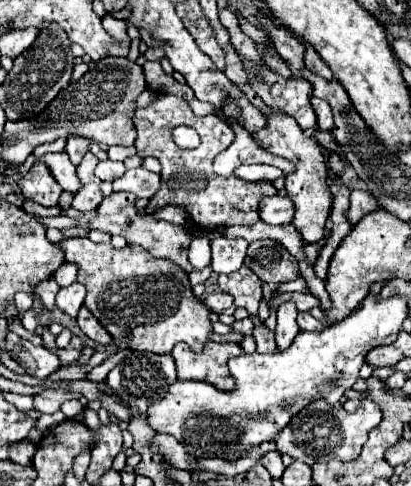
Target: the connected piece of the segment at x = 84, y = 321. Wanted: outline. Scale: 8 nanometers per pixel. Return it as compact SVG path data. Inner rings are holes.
M85 306L79 310L77 324L79 324L79 328L83 330L83 334L85 334L87 338L95 340L97 344L103 344L103 346L111 344L111 338L109 338L109 334L107 334L107 330L93 318L93 314L91 314Z

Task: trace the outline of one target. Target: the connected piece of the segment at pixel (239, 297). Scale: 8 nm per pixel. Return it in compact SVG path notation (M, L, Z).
M241 266L239 272L221 274L219 286L223 292L229 292L235 298L235 306L243 306L249 314L257 316L261 302L261 282L247 266Z

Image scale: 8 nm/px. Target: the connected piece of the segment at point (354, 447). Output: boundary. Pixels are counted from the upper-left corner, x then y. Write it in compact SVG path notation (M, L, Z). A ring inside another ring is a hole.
M315 400L307 404L291 422L275 436L277 450L281 454L289 454L299 462L305 462L313 466L315 462L327 462L331 458L337 458L341 462L349 462L359 458L363 442L367 440L369 430L373 430L381 422L381 410L375 402L361 400L355 414L349 414L343 410L343 404L331 406L327 400Z

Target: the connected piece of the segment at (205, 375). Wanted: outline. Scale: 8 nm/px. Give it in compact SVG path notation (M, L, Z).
M183 342L175 344L173 358L177 362L177 378L209 382L223 392L233 392L235 378L229 374L227 360L241 354L241 346L233 342L207 342L201 352L191 352Z

